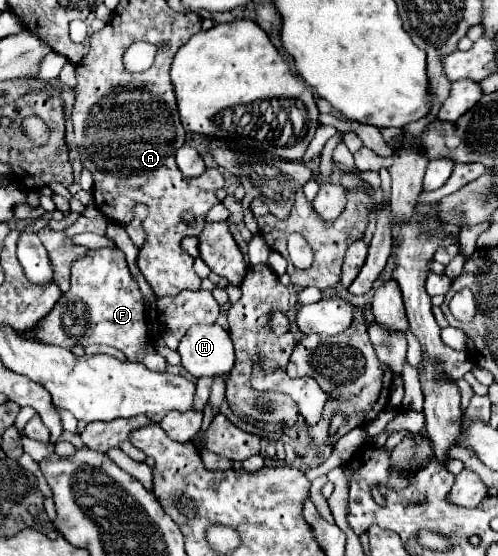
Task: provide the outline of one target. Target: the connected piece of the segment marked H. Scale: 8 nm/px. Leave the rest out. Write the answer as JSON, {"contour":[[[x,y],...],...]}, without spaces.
{"contour":[[[217,323],[191,327],[181,339],[177,351],[181,355],[181,365],[195,379],[229,373],[235,363],[231,337]]]}

